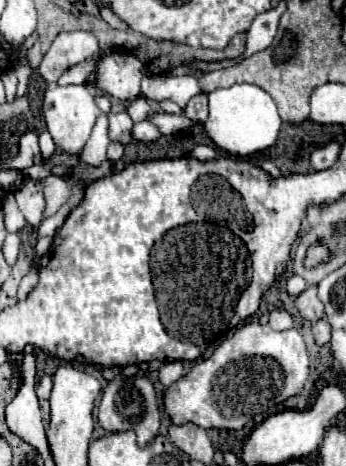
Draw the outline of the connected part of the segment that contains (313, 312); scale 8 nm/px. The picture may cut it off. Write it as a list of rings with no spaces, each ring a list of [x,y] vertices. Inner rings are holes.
[[[308,286],[298,298],[296,298],[296,308],[304,320],[316,322],[324,316],[324,304],[316,296],[316,286]]]

